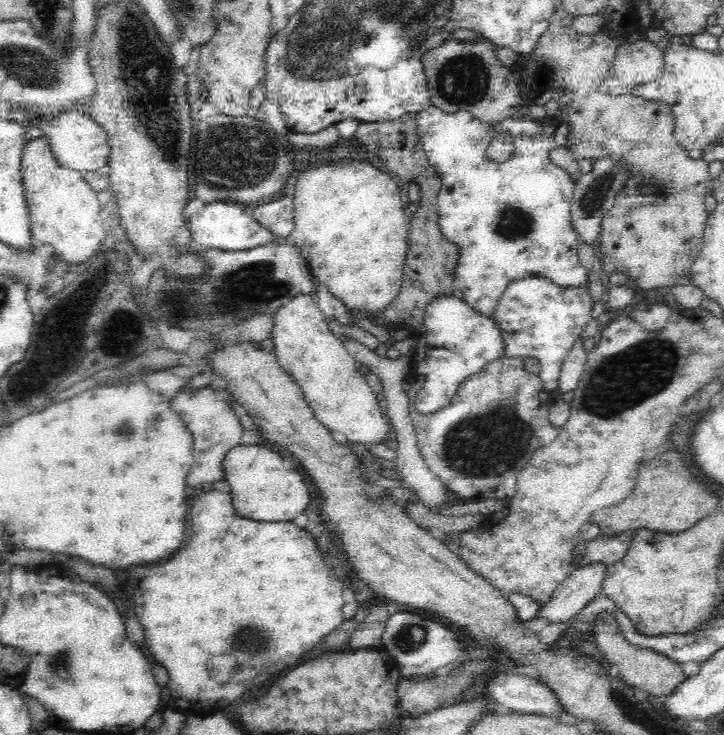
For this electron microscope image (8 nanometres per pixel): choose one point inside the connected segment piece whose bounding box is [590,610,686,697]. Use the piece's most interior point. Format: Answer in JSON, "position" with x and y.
{"position":[640,668]}

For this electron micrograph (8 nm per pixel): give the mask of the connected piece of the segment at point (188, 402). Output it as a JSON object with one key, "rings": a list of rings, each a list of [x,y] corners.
{"rings":[[[183,389],[171,399],[172,412],[176,412],[184,420],[184,425],[186,428],[190,428],[189,431],[193,436],[194,458],[192,468],[187,474],[187,484],[190,488],[200,488],[202,484],[208,486],[210,482],[222,480],[221,464],[224,455],[232,447],[240,445],[243,437],[238,418],[234,414],[230,414],[230,410],[224,402],[220,402],[220,400],[216,402],[214,396],[220,398],[220,394],[212,394],[210,390],[192,394],[188,392],[188,389]]]}

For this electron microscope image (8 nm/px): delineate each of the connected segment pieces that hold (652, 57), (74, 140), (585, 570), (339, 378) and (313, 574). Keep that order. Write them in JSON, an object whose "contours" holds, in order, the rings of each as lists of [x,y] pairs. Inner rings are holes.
{"contours":[[[[647,39],[621,42],[615,52],[615,61],[603,89],[611,95],[630,93],[636,85],[660,76],[663,50]]],[[[77,107],[68,113],[60,113],[60,116],[50,120],[35,122],[42,130],[42,137],[48,142],[50,153],[54,160],[63,168],[83,171],[98,171],[108,160],[108,139],[100,126],[92,123],[92,119],[85,114],[80,114]]],[[[595,562],[569,572],[566,580],[556,587],[552,599],[548,603],[541,605],[541,612],[536,618],[546,619],[556,624],[576,618],[585,606],[592,603],[597,598],[596,595],[601,592],[607,567],[607,564]]],[[[298,295],[292,302],[284,304],[274,314],[273,325],[271,337],[279,363],[292,372],[296,383],[302,389],[306,403],[312,407],[314,416],[320,421],[320,424],[343,441],[362,444],[367,449],[384,444],[392,432],[392,426],[385,416],[385,412],[382,412],[378,406],[379,394],[372,391],[364,375],[358,373],[354,358],[348,354],[337,335],[328,329],[328,320],[320,312],[314,297]]],[[[218,489],[208,490],[208,494],[194,500],[190,518],[192,534],[172,560],[156,568],[136,568],[128,580],[130,588],[134,588],[134,612],[144,626],[144,644],[150,656],[168,670],[174,706],[184,710],[185,715],[206,715],[218,713],[225,706],[240,701],[250,682],[260,686],[286,668],[296,666],[302,654],[316,648],[324,636],[345,621],[342,608],[346,600],[342,596],[342,584],[330,580],[328,568],[312,536],[292,522],[262,524],[238,518],[229,493]],[[228,660],[234,660],[232,678],[228,672],[222,672],[230,670]]]]}

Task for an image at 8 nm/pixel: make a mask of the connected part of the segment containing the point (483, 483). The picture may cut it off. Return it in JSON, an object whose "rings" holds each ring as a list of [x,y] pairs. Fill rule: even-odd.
{"rings":[[[506,355],[486,364],[478,374],[470,376],[461,384],[451,404],[427,415],[418,412],[413,406],[416,390],[416,386],[411,386],[406,393],[411,403],[409,415],[420,456],[444,488],[456,495],[458,501],[512,498],[517,491],[517,474],[532,458],[534,451],[550,444],[560,434],[561,427],[548,419],[550,407],[553,406],[552,396],[546,393],[539,375],[526,371],[520,357]]]}

